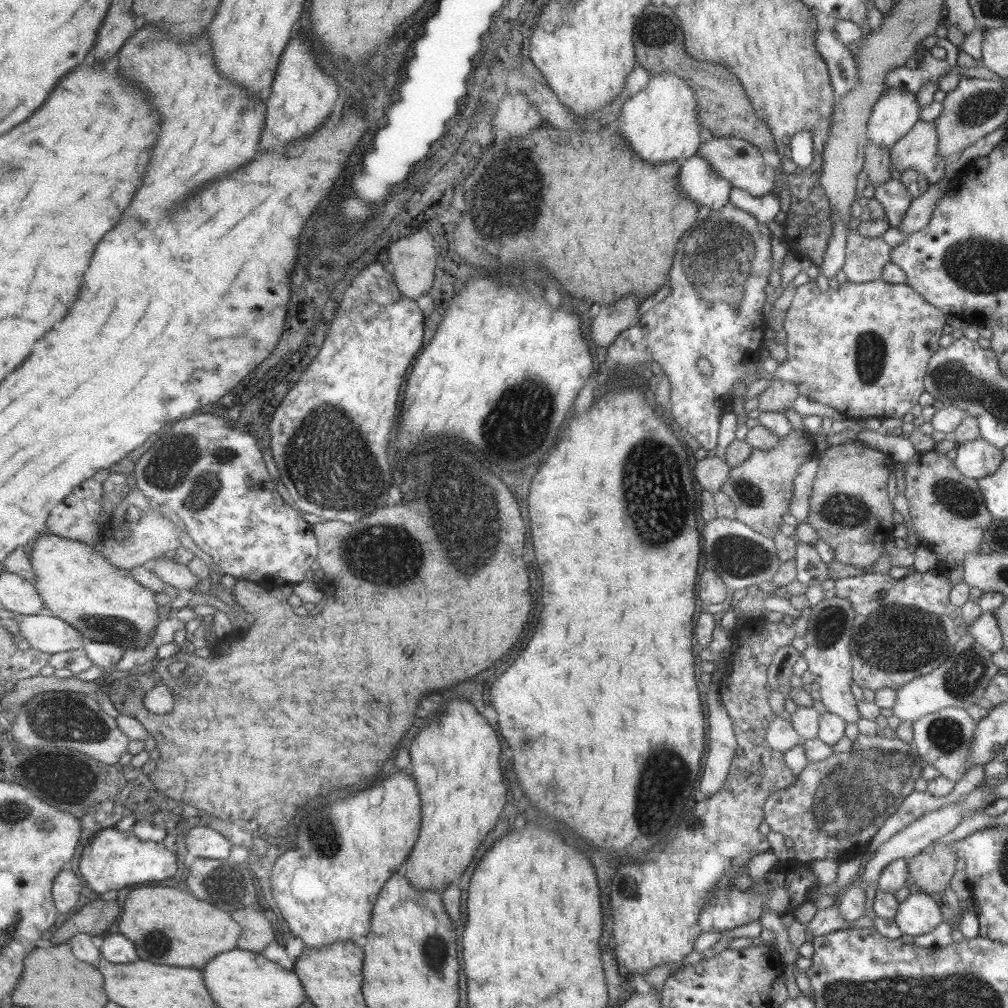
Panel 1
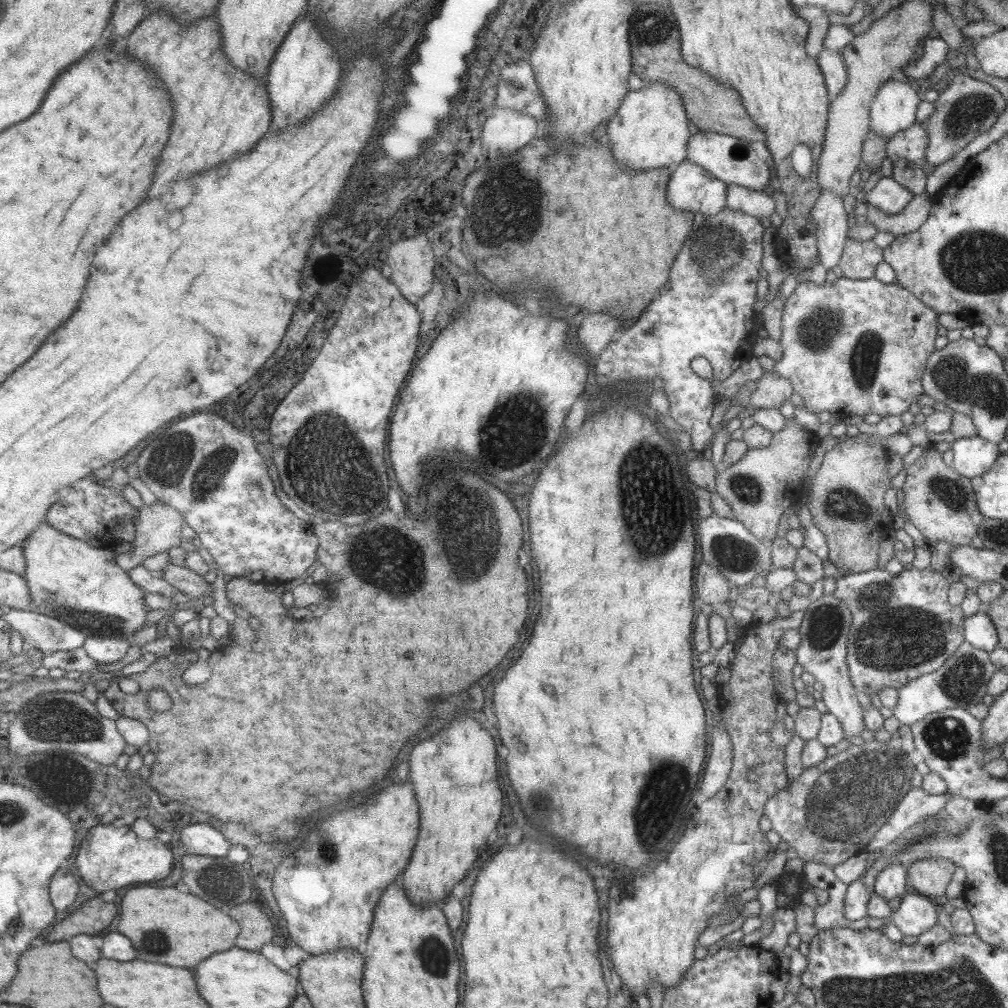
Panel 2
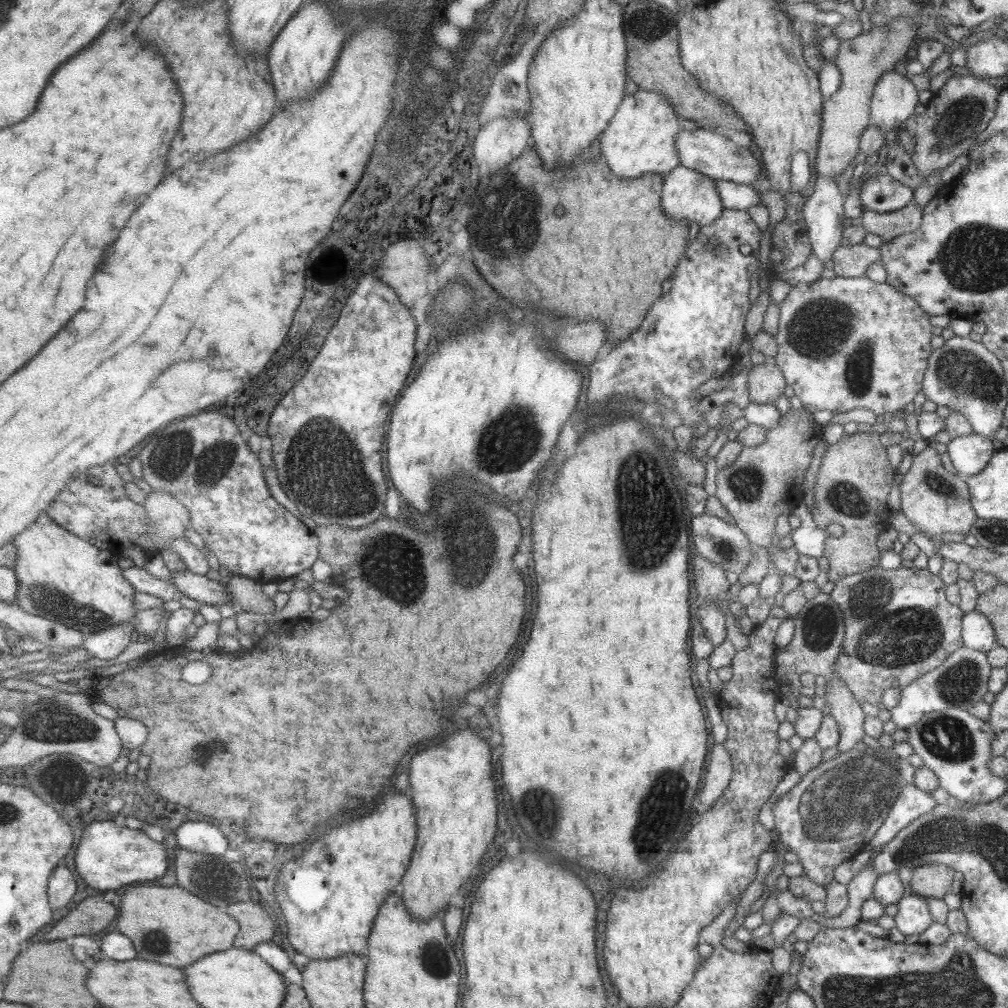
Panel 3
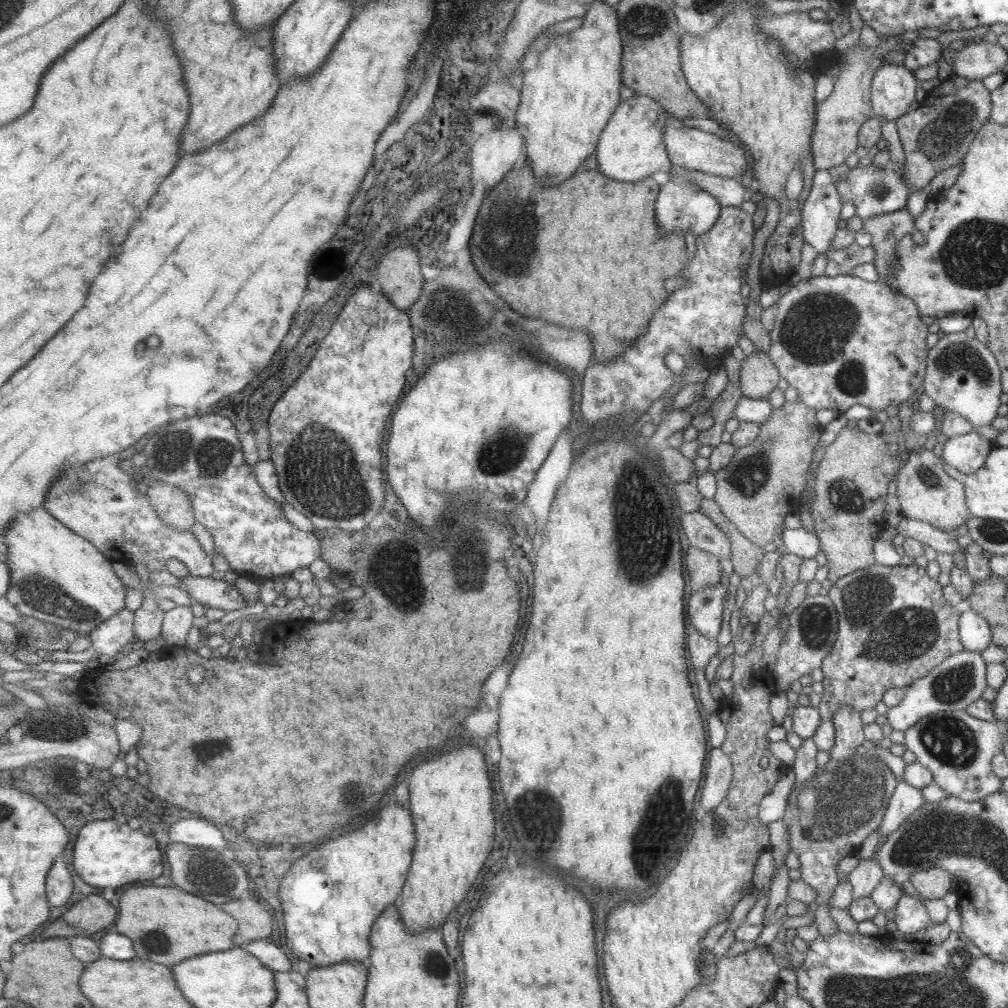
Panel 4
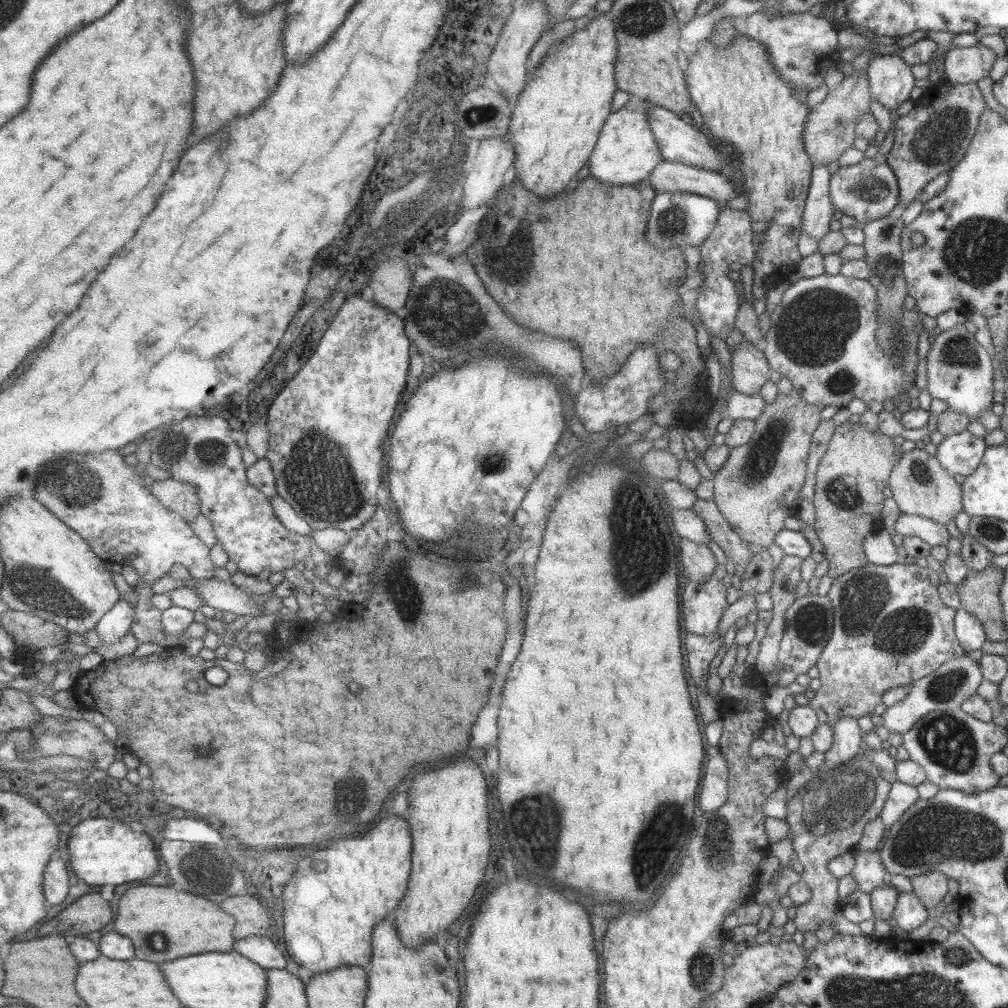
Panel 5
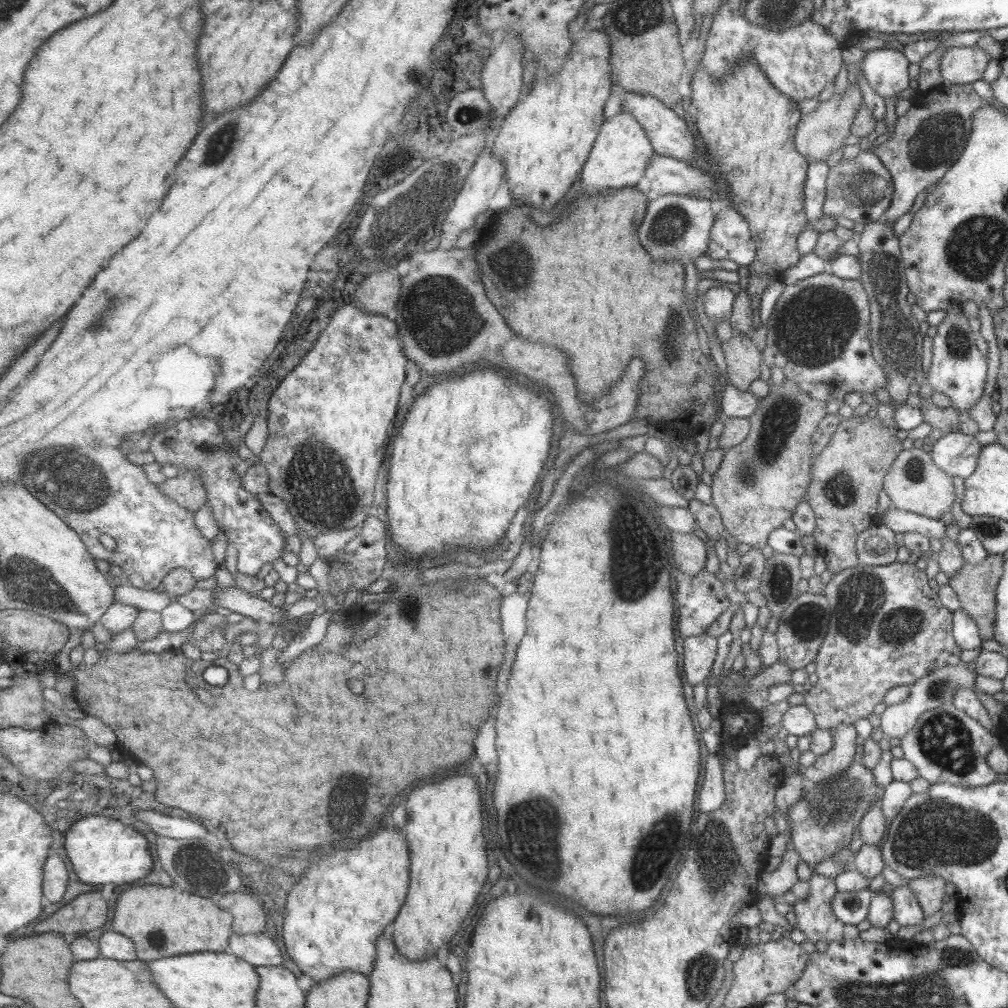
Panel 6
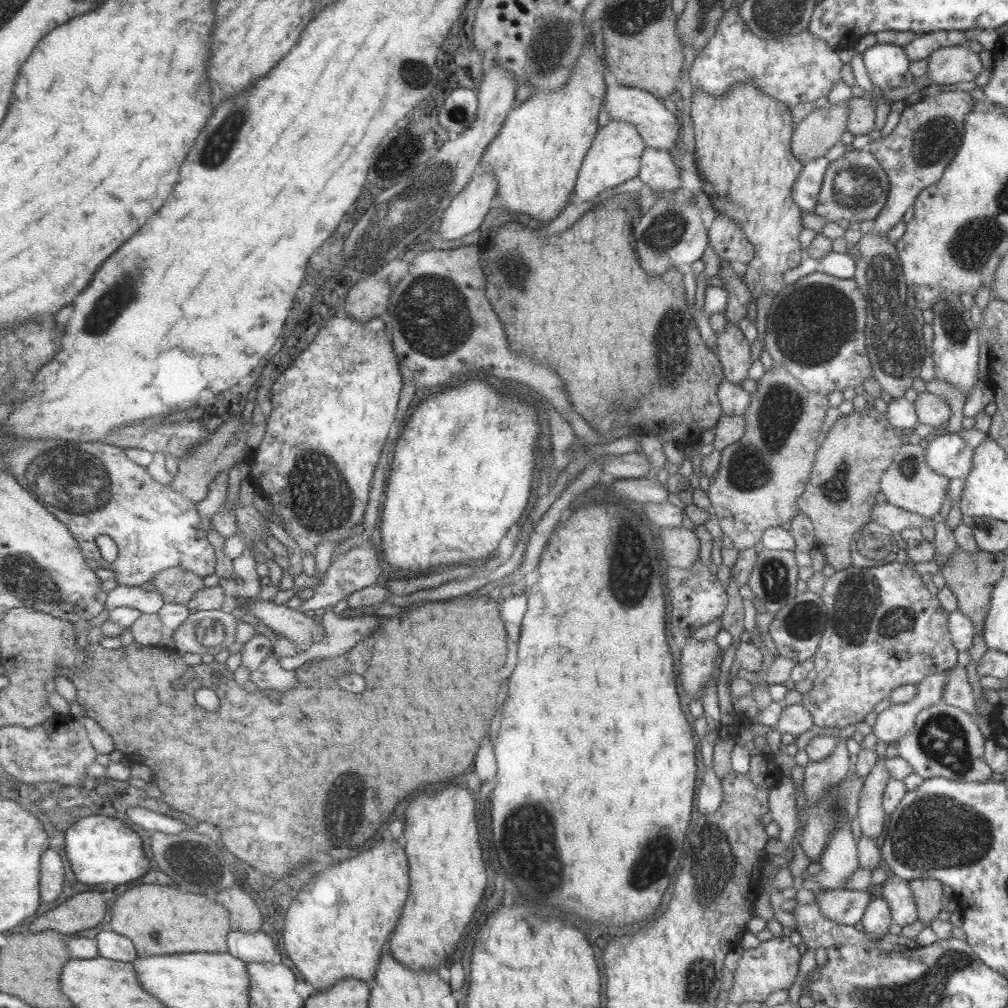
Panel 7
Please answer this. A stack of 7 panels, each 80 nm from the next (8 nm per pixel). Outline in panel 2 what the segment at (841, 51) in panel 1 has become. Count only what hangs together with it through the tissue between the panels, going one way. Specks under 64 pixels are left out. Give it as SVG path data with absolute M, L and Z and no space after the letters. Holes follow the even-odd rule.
M823 48L816 61L825 81L827 98L832 101L847 84L847 70L837 51L829 52Z

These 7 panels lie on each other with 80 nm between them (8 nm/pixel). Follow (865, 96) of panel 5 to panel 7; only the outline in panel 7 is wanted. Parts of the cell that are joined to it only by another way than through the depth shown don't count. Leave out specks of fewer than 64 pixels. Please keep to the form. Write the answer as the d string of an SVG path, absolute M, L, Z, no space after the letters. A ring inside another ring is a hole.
M846 101L812 110L793 127L791 154L801 163L823 157L846 130Z

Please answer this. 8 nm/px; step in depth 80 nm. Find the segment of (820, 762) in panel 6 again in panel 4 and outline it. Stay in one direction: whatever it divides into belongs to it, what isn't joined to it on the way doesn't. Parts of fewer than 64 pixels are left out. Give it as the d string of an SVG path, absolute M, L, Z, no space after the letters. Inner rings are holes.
M843 707L830 718L833 723L834 743L828 750L830 760L841 760L855 752L855 748L864 741L864 724L859 713L851 707Z

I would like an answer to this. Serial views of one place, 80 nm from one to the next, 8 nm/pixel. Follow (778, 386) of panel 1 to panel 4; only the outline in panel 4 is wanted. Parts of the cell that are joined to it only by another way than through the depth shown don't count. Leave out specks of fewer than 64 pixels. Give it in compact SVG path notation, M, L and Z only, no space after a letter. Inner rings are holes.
M755 351L740 363L738 386L741 395L766 399L772 388L776 387L778 370L772 360L761 351Z

